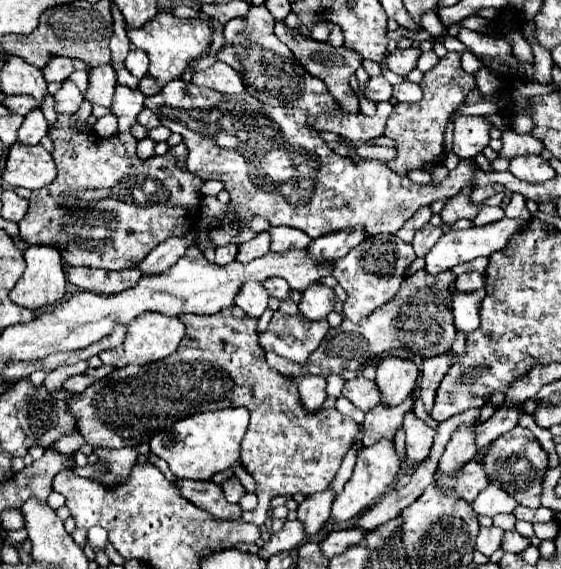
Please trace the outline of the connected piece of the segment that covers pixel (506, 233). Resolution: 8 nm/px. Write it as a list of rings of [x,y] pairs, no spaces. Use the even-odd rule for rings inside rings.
[[[504,217],[504,219],[500,219],[496,223],[490,223],[490,225],[484,225],[484,227],[472,227],[472,229],[466,229],[466,231],[454,231],[452,229],[452,231],[444,233],[440,237],[440,241],[426,253],[424,271],[428,275],[438,275],[442,271],[452,269],[458,263],[466,263],[466,261],[472,261],[476,257],[490,257],[494,251],[502,249],[514,233],[520,233],[524,229],[524,225],[526,225],[526,221]]]

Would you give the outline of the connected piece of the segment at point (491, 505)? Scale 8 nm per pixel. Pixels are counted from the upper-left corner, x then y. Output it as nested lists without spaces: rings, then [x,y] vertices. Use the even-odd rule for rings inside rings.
[[[488,485],[474,501],[472,501],[472,509],[478,515],[500,515],[500,513],[512,513],[516,509],[516,501],[502,489],[498,489],[498,485]]]

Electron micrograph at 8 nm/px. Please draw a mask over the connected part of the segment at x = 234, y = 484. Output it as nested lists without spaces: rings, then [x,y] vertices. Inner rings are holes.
[[[232,475],[232,477],[228,477],[226,481],[222,481],[220,483],[220,487],[222,487],[222,491],[224,491],[224,497],[226,497],[226,501],[228,503],[238,503],[238,499],[246,493],[244,491],[244,487],[240,485],[240,481]]]

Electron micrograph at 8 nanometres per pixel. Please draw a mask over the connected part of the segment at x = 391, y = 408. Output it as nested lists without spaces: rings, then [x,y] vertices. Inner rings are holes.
[[[410,397],[400,405],[384,405],[384,403],[376,405],[370,413],[366,413],[366,419],[362,423],[362,429],[364,429],[362,443],[368,447],[386,437],[394,439],[398,425],[402,425],[402,419],[410,409],[412,409]]]

